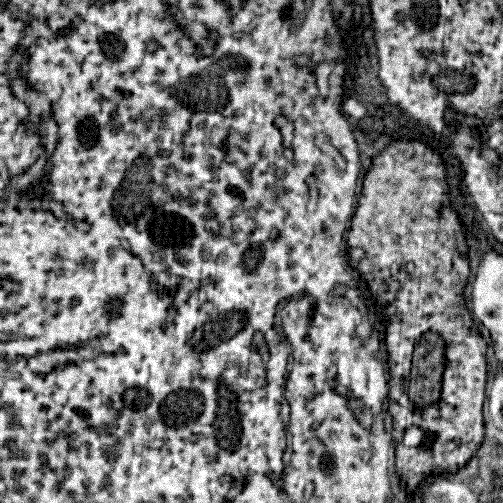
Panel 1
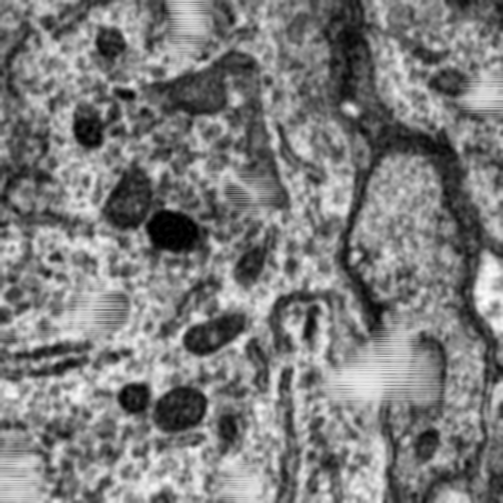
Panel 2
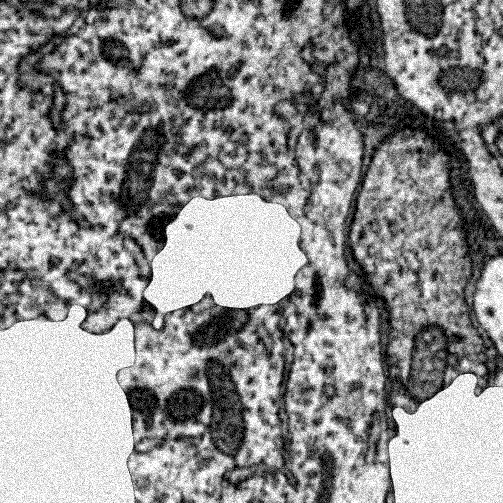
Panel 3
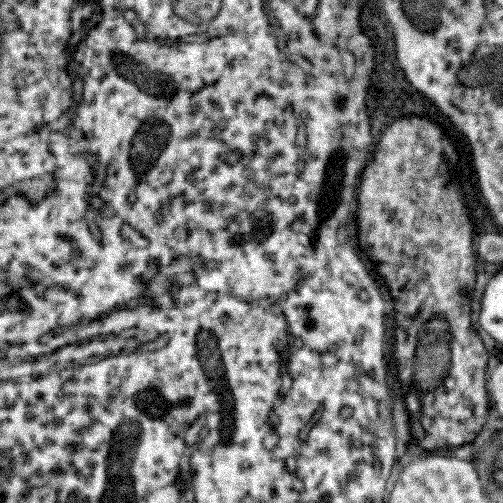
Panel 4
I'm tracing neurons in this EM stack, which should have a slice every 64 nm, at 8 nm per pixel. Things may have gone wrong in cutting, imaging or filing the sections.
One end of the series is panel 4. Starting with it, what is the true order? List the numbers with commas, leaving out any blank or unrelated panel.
4, 3, 1, 2

